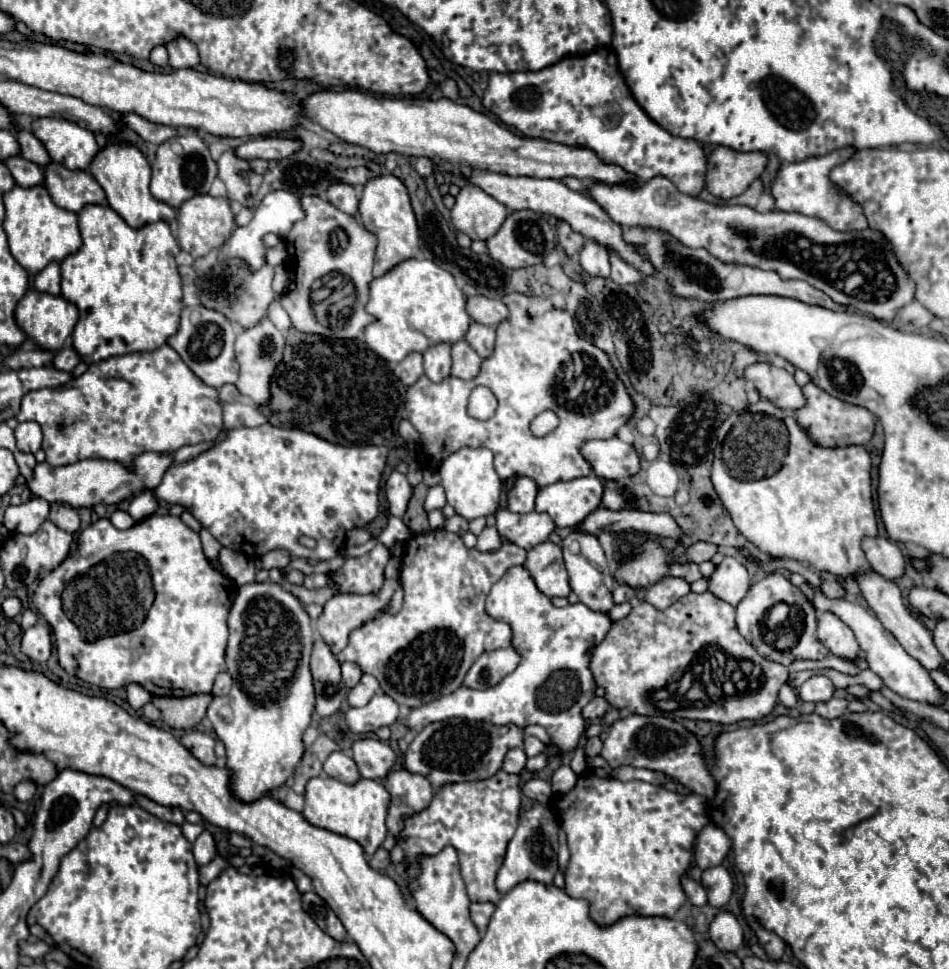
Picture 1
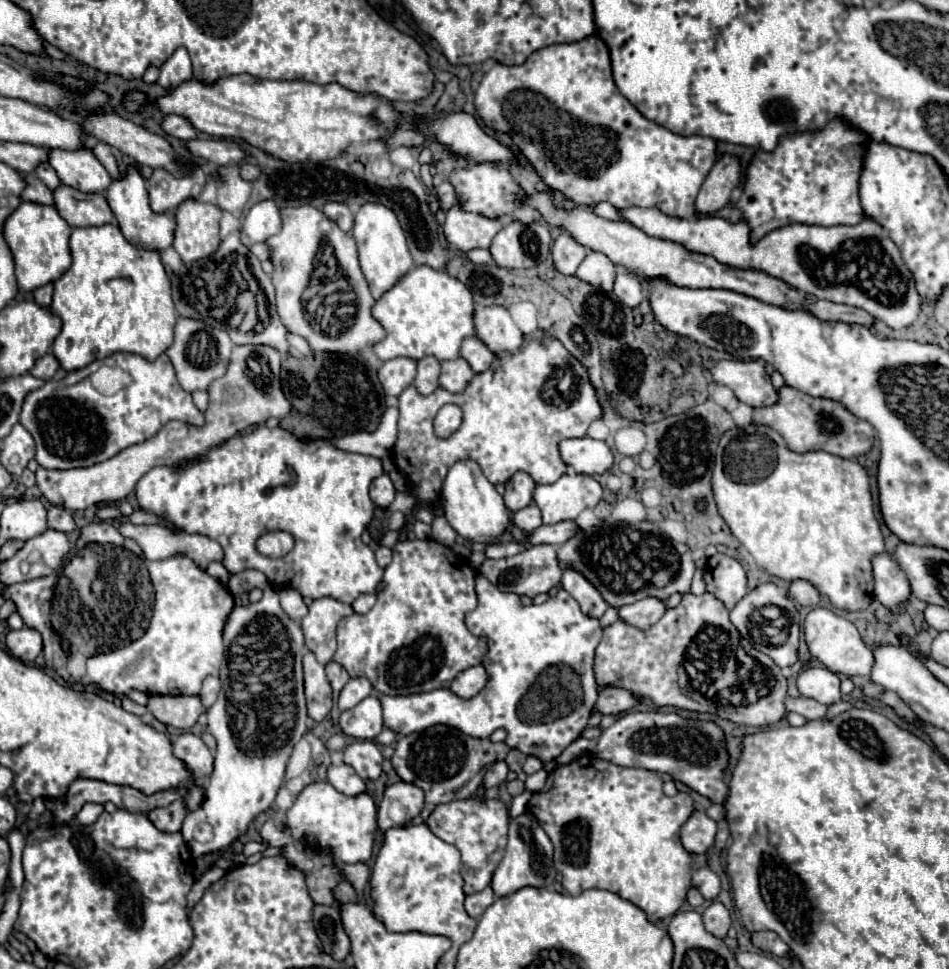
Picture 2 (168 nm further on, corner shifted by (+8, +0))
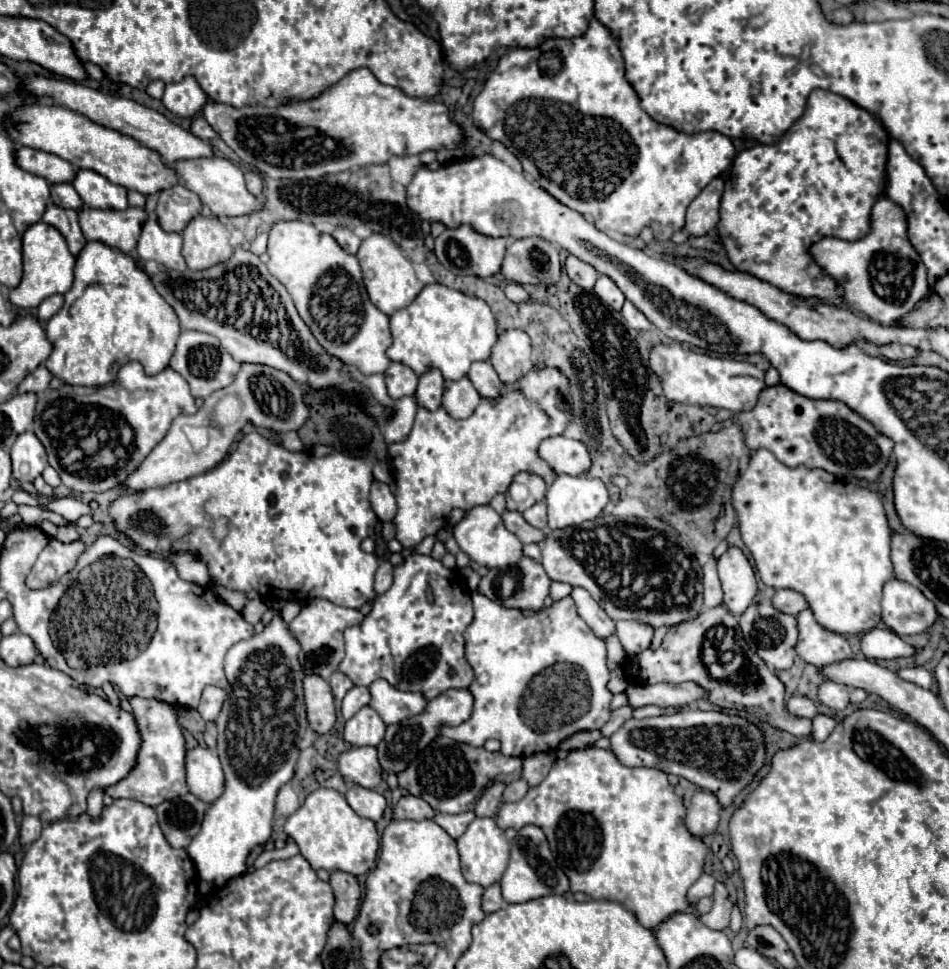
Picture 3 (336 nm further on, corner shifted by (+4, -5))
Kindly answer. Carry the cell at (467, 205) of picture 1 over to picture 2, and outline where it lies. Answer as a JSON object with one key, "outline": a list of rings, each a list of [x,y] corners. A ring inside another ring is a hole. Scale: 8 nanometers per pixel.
{"outline":[[[453,205],[447,213],[443,223],[445,241],[461,251],[467,253],[471,249],[489,249],[493,237],[501,231],[499,219],[479,217],[477,213],[463,213],[459,205]]]}

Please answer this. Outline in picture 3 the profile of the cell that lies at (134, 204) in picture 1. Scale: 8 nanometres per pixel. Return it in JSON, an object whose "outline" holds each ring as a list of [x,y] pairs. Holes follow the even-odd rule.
{"outline":[[[149,218],[141,226],[141,236],[137,242],[137,256],[141,260],[155,260],[173,270],[185,270],[185,260],[181,256],[181,234],[165,232],[155,218]]]}

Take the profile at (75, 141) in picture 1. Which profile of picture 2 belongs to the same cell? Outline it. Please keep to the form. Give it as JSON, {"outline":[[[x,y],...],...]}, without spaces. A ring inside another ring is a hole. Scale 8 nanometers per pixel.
{"outline":[[[89,147],[77,151],[49,151],[49,163],[57,171],[63,185],[79,189],[83,193],[105,193],[111,185],[111,177],[97,161]]]}

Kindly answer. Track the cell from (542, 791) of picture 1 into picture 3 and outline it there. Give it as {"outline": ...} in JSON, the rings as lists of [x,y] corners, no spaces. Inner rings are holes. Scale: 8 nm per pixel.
{"outline":[[[519,778],[519,780],[511,782],[511,784],[507,784],[507,788],[503,792],[503,800],[505,802],[517,802],[517,800],[521,800],[527,794],[527,790],[529,790],[527,782],[523,778]]]}

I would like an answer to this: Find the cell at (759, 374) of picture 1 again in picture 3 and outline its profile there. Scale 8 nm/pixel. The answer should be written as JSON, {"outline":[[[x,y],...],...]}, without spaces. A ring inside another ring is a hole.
{"outline":[[[659,344],[651,350],[651,366],[663,382],[663,392],[669,400],[681,404],[715,406],[731,412],[751,410],[759,402],[759,394],[765,386],[765,372],[749,362],[737,362],[731,358],[711,358],[691,350],[681,350],[679,344]]]}

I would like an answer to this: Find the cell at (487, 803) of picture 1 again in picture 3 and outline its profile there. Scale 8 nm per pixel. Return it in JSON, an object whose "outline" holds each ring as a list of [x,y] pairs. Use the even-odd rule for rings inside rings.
{"outline":[[[475,818],[463,836],[457,838],[457,850],[461,856],[461,868],[467,882],[479,884],[483,888],[501,880],[509,862],[509,840],[505,832],[497,826],[495,818]]]}

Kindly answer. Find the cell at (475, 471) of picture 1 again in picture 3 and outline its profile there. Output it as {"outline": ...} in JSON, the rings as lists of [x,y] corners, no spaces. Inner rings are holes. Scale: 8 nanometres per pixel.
{"outline":[[[489,504],[483,506],[473,506],[465,512],[463,520],[459,524],[453,526],[453,536],[459,544],[459,548],[471,558],[475,560],[479,566],[487,566],[487,568],[507,568],[517,564],[517,560],[523,556],[523,544],[519,542],[519,538],[515,534],[511,534],[505,526],[503,526],[503,518],[501,514],[497,514]]]}

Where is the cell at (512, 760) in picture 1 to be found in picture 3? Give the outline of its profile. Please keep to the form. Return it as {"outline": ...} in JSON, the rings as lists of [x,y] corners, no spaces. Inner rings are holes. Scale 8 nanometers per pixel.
{"outline":[[[495,782],[491,784],[479,798],[479,802],[475,804],[475,814],[477,816],[493,816],[497,804],[501,802],[501,794],[505,790],[505,784],[503,782]]]}

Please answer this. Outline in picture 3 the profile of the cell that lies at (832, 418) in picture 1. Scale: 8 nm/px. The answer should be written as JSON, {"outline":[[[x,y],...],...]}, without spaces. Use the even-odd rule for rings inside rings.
{"outline":[[[783,384],[765,388],[759,396],[757,406],[749,412],[739,414],[739,422],[741,424],[747,422],[747,426],[749,426],[745,438],[747,438],[747,446],[751,450],[767,448],[777,456],[779,462],[783,462],[789,468],[805,464],[809,468],[823,468],[823,470],[827,470],[831,474],[837,474],[837,476],[863,478],[867,482],[871,482],[879,476],[879,472],[889,462],[891,448],[893,448],[893,442],[887,436],[877,432],[871,422],[863,420],[859,414],[855,414],[843,402],[837,402],[837,400],[811,400],[811,398],[801,396],[801,394],[795,394],[793,390],[789,390]]]}

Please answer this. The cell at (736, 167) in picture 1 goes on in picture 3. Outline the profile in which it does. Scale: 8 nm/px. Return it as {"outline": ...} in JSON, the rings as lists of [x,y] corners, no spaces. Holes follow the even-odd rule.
{"outline":[[[715,178],[687,208],[685,230],[691,236],[703,236],[711,232],[719,224],[719,206],[725,190],[725,180]]]}

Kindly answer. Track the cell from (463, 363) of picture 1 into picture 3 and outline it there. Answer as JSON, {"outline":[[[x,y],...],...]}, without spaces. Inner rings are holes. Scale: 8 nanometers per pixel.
{"outline":[[[465,376],[461,380],[445,380],[445,392],[443,392],[443,408],[453,418],[467,418],[473,414],[475,406],[479,404],[481,396],[471,384],[471,380]]]}

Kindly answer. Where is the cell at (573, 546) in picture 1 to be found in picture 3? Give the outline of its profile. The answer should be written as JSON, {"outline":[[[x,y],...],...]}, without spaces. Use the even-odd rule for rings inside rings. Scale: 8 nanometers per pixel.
{"outline":[[[573,588],[571,598],[577,604],[577,612],[579,616],[587,622],[587,626],[599,636],[599,638],[607,638],[615,632],[615,622],[607,616],[607,612],[599,606],[599,602],[595,602],[591,598],[591,594],[587,590],[581,588]]]}

